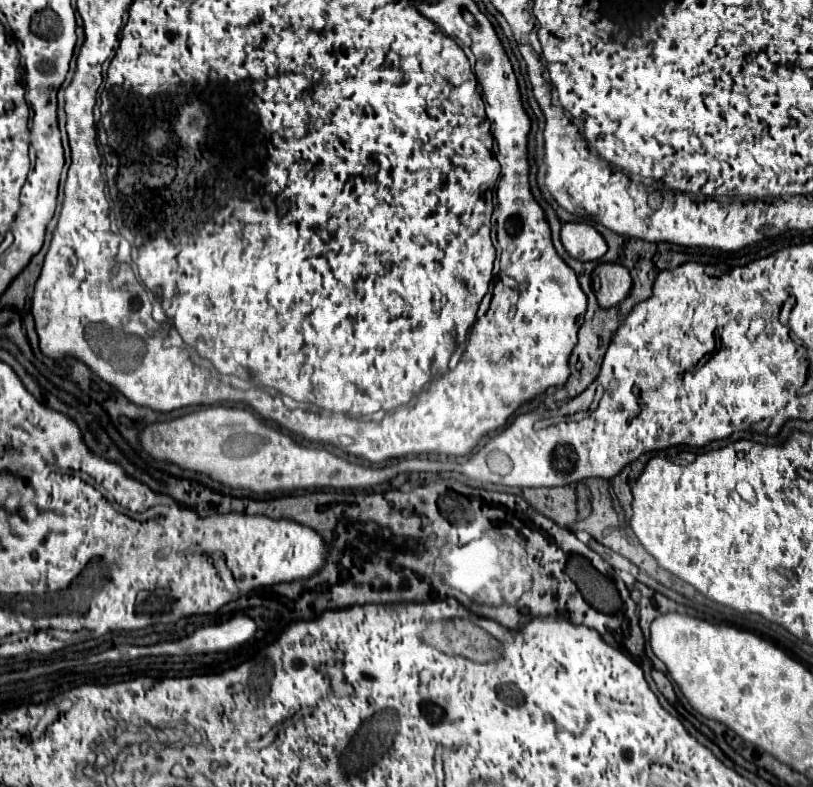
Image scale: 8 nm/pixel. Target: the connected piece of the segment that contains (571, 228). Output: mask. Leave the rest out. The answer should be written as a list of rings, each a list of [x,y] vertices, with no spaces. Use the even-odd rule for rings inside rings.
[[[566,223],[560,233],[562,245],[578,261],[598,261],[608,251],[602,235],[586,223]]]

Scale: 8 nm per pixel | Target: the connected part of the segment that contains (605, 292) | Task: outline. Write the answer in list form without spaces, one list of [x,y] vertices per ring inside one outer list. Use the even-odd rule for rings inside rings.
[[[600,263],[592,273],[592,289],[598,305],[610,309],[628,297],[632,289],[630,271],[620,263]]]

